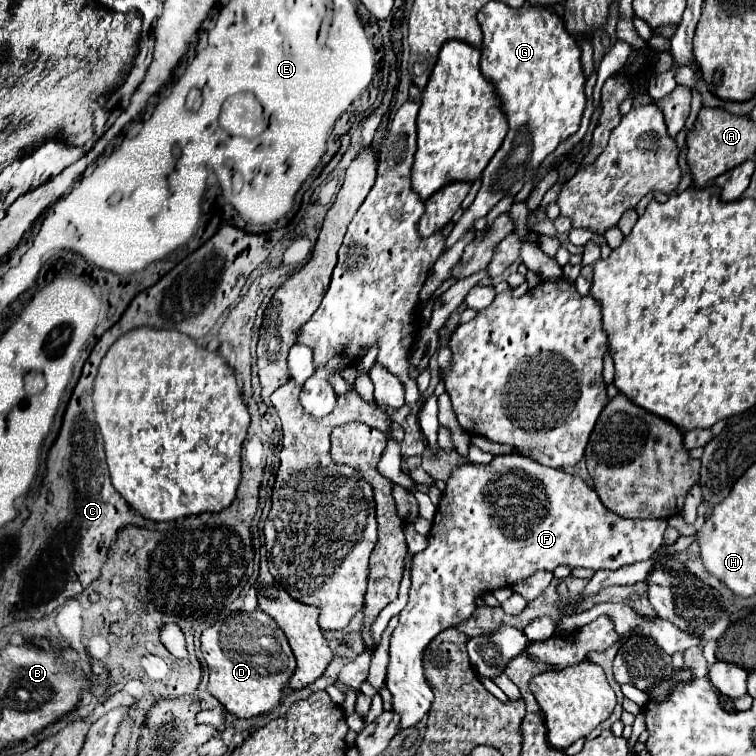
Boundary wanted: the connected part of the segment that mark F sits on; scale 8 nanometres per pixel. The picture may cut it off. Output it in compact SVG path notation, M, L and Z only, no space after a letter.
M521 454L495 456L491 464L479 466L473 462L459 464L437 506L433 528L429 532L429 544L423 552L413 556L411 566L411 590L409 602L399 614L399 624L391 634L389 666L387 666L387 688L393 694L393 710L401 716L401 728L415 726L431 708L433 692L425 680L425 650L431 640L459 622L471 618L477 608L477 598L497 590L511 588L537 570L553 572L557 566L569 568L591 568L591 570L617 570L625 564L649 560L655 550L663 544L663 532L667 522L661 518L653 520L625 520L609 512L597 492L589 488L583 478L571 476L559 468L541 466L533 458Z

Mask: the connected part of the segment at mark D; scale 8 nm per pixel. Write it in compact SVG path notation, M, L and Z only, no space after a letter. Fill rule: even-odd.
M263 610L233 614L203 630L201 652L209 666L209 692L237 718L253 718L273 710L295 672L295 656L283 630Z

